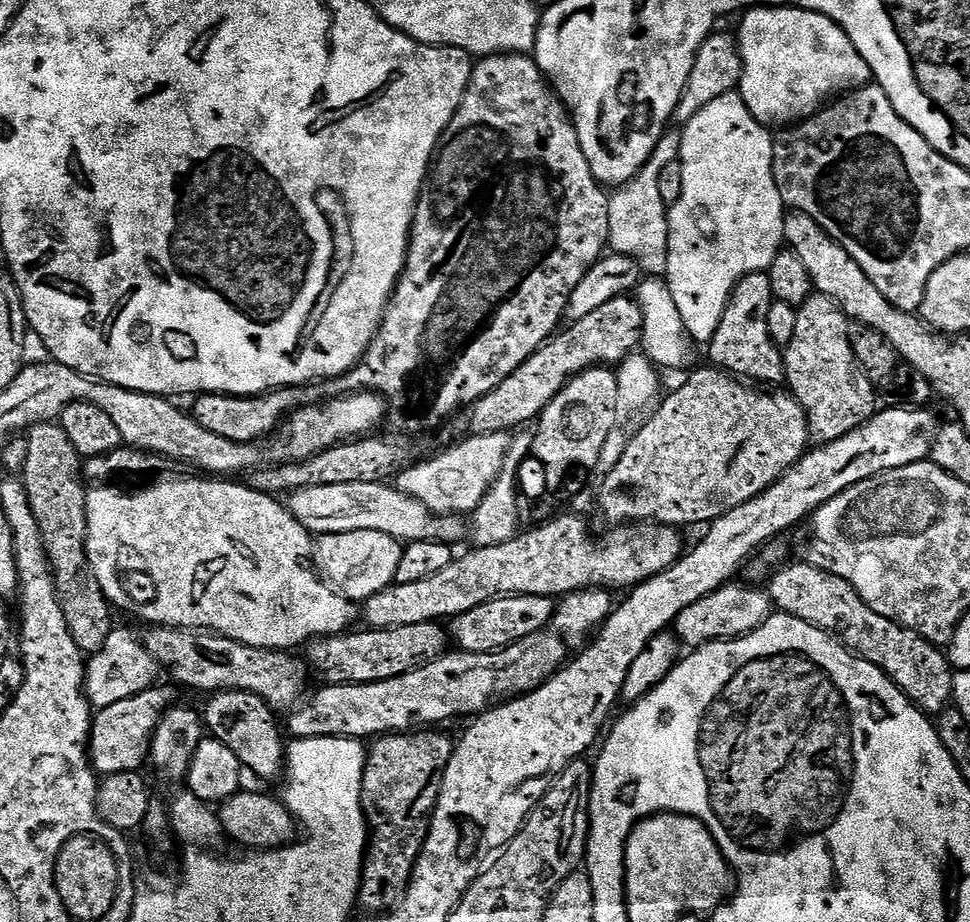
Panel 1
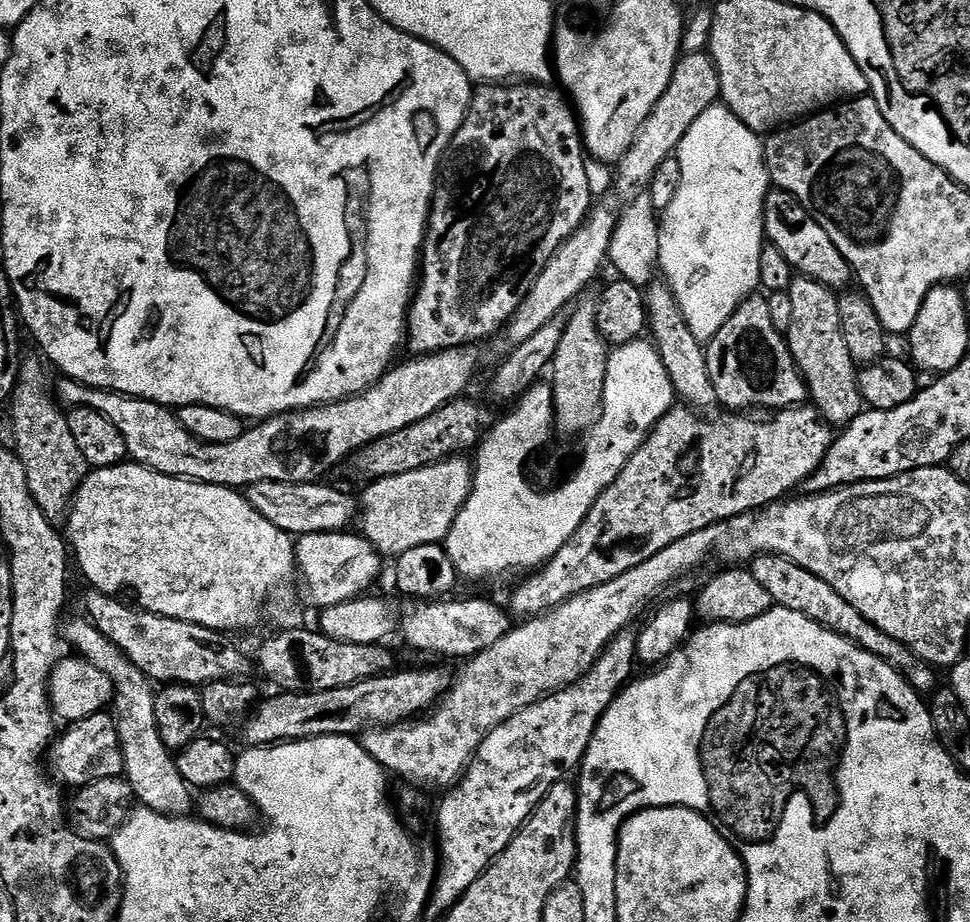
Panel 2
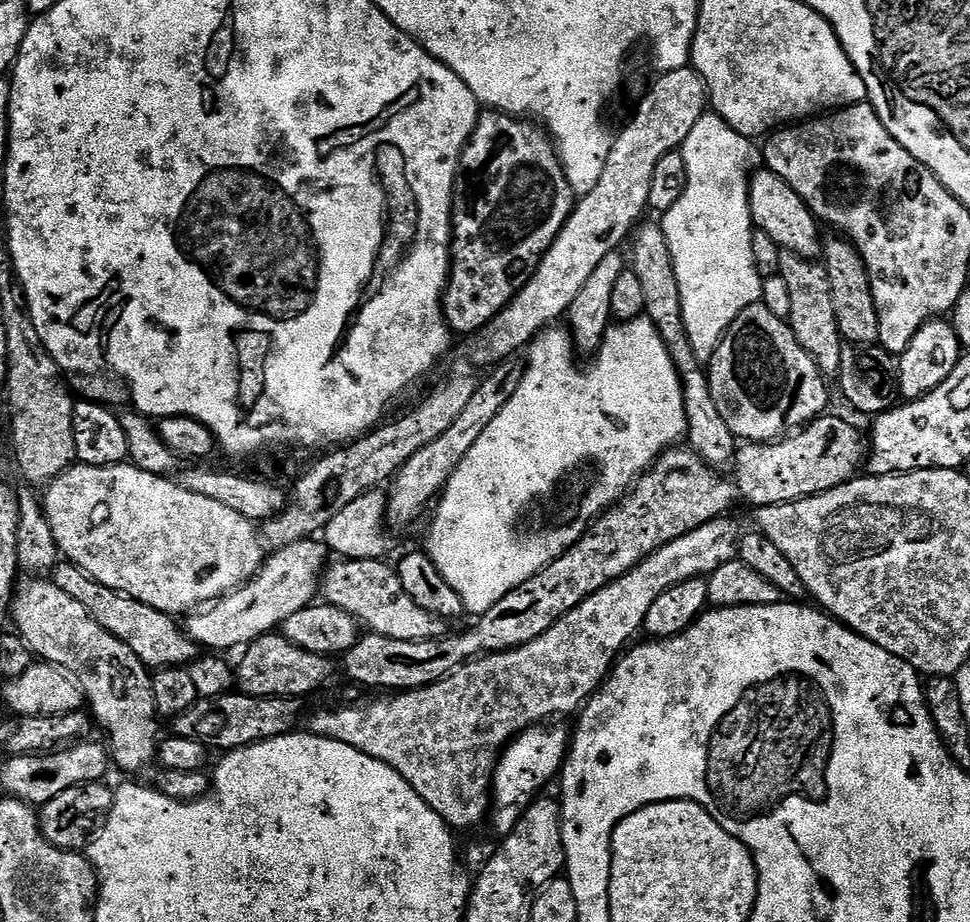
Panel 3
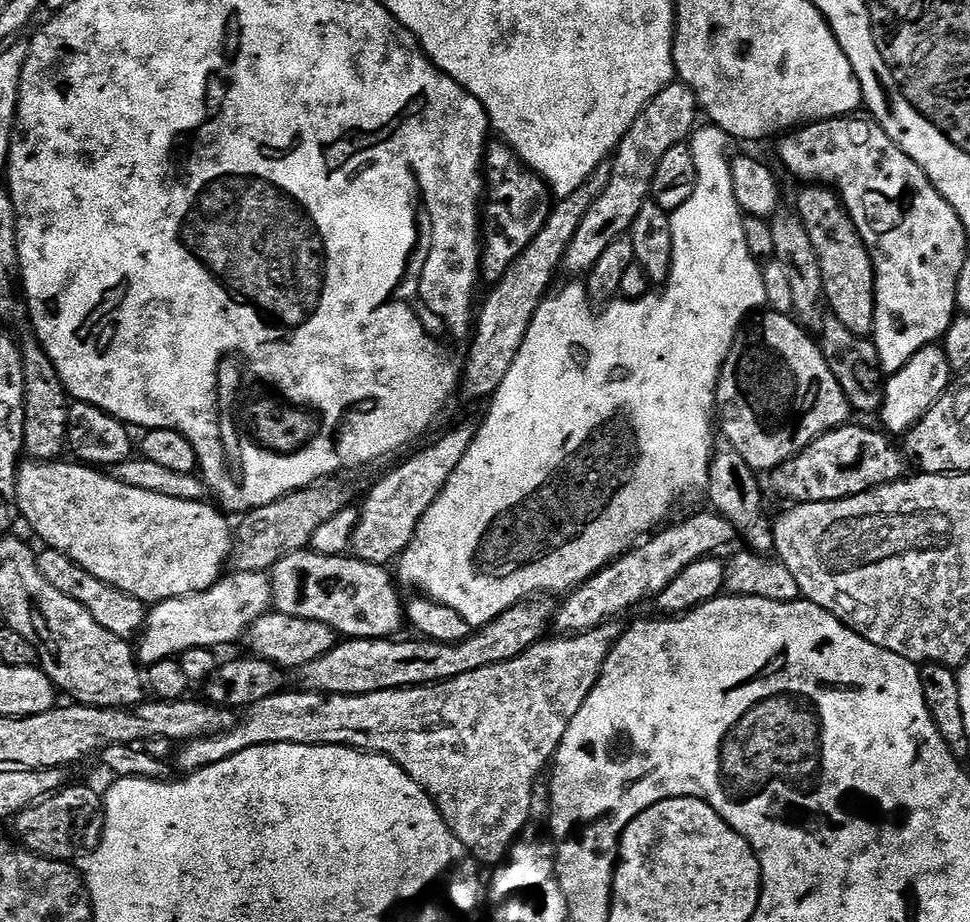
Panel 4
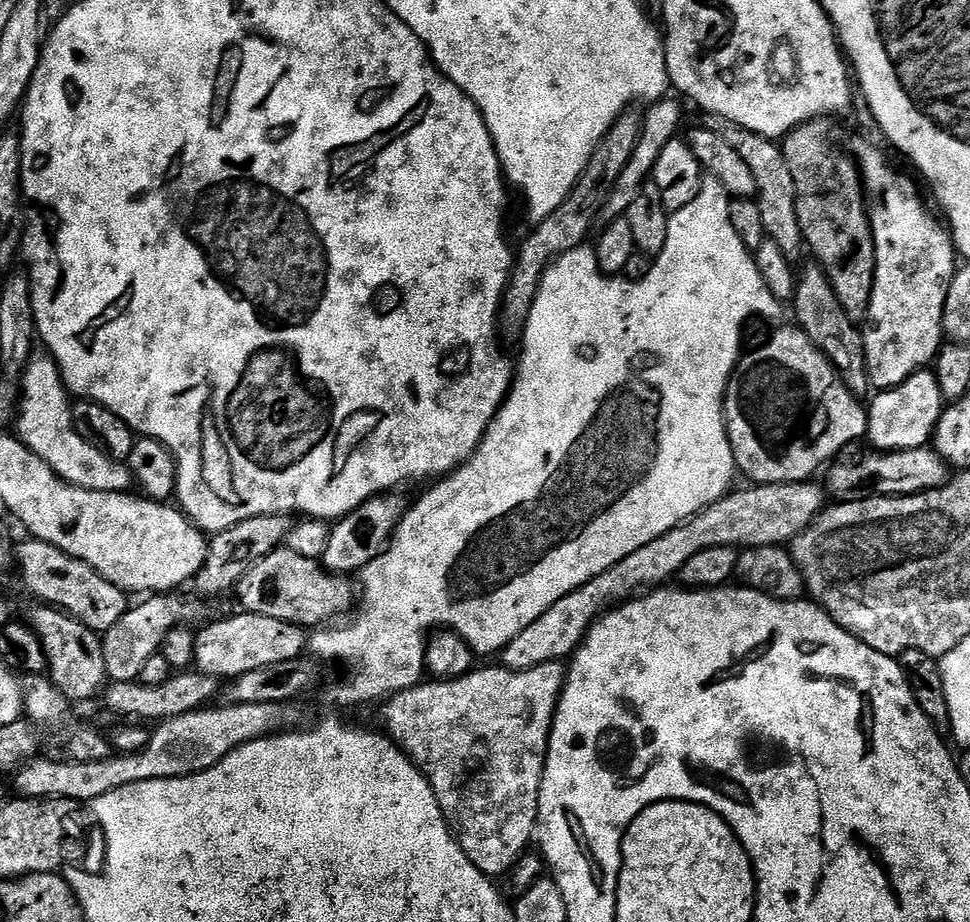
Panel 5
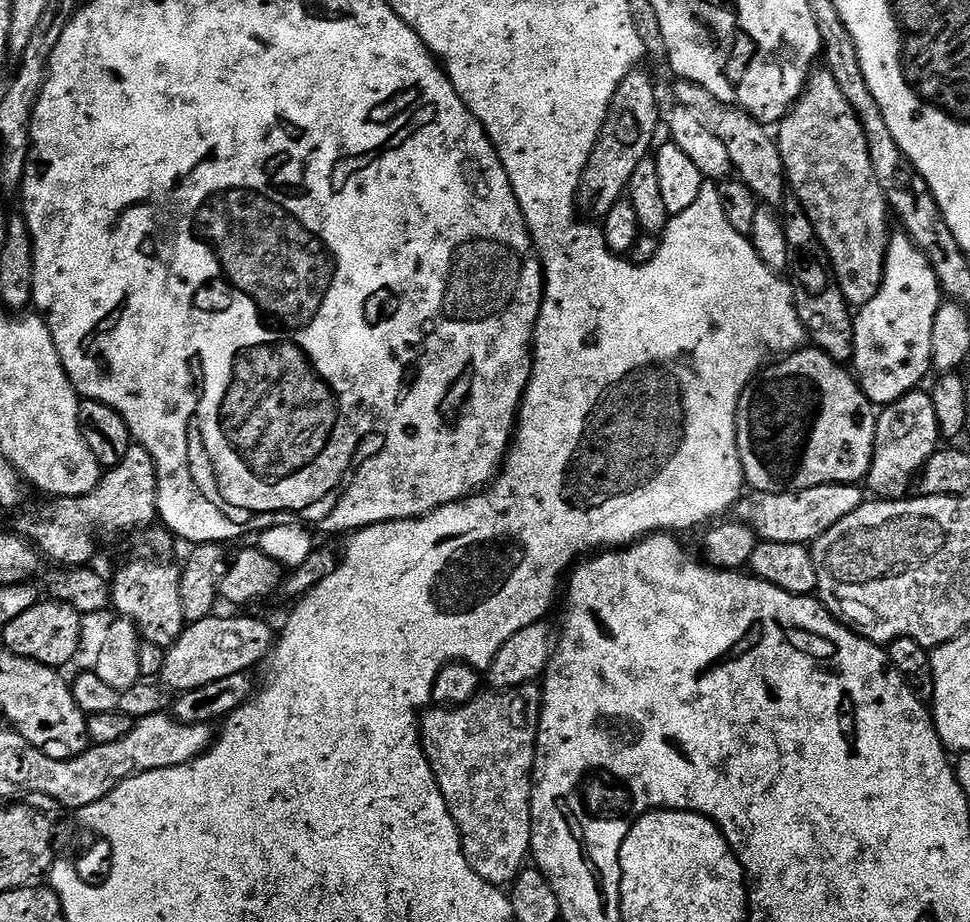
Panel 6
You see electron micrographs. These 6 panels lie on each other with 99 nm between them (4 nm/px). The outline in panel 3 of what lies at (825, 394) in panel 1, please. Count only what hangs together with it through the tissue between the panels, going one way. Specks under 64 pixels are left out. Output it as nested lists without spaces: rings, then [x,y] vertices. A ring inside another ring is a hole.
[[[781,251],[780,275],[790,286],[790,314],[787,322],[794,330],[794,338],[814,358],[825,377],[839,373],[845,340],[838,330],[838,318],[834,318],[834,298],[830,295],[830,278],[823,263],[807,260],[793,252]]]

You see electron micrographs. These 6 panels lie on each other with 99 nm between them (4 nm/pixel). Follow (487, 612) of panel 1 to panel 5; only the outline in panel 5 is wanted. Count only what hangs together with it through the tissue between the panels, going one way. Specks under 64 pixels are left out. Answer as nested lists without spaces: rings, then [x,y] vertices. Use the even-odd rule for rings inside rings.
[[[276,548],[262,562],[255,564],[236,585],[240,608],[296,624],[305,630],[316,630],[329,622],[336,622],[352,608],[352,584],[347,575],[329,572],[317,561],[298,554],[293,548]]]

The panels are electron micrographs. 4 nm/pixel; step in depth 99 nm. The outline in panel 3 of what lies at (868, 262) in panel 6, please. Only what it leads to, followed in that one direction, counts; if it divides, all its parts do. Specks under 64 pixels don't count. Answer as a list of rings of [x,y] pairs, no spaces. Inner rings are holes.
[[[836,238],[840,240],[825,239],[822,244],[822,263],[828,270],[830,278],[830,295],[834,298],[834,318],[838,318],[838,330],[840,336],[849,344],[875,345],[880,338],[880,327],[878,326],[878,310],[874,306],[874,294],[870,286],[870,274],[866,270],[866,262],[851,240],[847,238]]]

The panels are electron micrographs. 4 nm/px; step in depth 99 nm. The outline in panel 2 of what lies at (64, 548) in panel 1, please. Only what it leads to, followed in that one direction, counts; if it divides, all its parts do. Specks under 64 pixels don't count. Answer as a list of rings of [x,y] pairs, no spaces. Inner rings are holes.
[[[25,359],[21,363],[16,391],[12,393],[10,401],[12,436],[16,439],[16,456],[22,466],[26,466],[26,482],[30,482],[34,502],[42,506],[42,514],[46,514],[48,520],[60,522],[67,517],[72,498],[90,469],[86,458],[82,458],[82,450],[78,450],[74,442],[74,434],[70,434],[65,409],[52,393],[54,384],[51,379],[48,381],[49,369],[45,361],[40,360]]]

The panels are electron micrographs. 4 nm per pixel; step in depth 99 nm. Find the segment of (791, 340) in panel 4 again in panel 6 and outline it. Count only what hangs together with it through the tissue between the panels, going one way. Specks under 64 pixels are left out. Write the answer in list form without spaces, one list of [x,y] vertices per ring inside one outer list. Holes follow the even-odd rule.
[[[805,346],[795,352],[787,353],[783,358],[769,363],[755,380],[751,380],[746,385],[740,395],[738,410],[736,411],[736,441],[744,471],[745,485],[758,492],[797,492],[798,490],[810,490],[810,486],[826,486],[827,484],[859,485],[867,477],[869,470],[872,469],[872,455],[876,445],[877,415],[877,409],[872,401],[866,398],[866,394],[860,389],[855,375],[845,365],[831,360],[825,352],[820,351],[815,346]]]

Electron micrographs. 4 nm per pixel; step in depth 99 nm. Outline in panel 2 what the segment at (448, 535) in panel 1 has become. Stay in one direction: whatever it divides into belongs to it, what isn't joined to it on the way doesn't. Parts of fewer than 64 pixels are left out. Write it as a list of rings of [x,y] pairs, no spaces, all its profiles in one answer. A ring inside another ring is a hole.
[[[258,482],[249,484],[246,495],[250,506],[262,514],[262,518],[270,518],[278,530],[299,538],[311,532],[338,532],[353,523],[358,512],[358,504],[344,492],[336,488],[327,488],[324,482],[310,484],[291,484],[290,482]]]

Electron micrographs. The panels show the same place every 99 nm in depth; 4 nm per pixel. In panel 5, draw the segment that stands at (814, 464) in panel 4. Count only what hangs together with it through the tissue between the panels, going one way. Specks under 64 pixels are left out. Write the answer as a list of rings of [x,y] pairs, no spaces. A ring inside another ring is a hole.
[[[925,446],[914,450],[881,452],[868,450],[865,456],[852,460],[849,464],[836,462],[827,469],[829,497],[840,502],[850,500],[872,500],[876,496],[917,496],[930,490],[938,490],[950,479],[950,469],[946,461],[936,453],[935,447]]]

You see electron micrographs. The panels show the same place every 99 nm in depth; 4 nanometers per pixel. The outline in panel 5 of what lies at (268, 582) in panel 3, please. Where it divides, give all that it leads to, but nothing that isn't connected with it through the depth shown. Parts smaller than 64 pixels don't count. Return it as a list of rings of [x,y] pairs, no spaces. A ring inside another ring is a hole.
[[[152,594],[140,605],[129,607],[125,614],[103,637],[104,657],[108,667],[109,677],[116,682],[132,682],[144,671],[147,663],[159,653],[164,646],[164,640],[176,628],[181,626],[199,625],[207,621],[208,608],[203,599],[187,600],[184,594]]]

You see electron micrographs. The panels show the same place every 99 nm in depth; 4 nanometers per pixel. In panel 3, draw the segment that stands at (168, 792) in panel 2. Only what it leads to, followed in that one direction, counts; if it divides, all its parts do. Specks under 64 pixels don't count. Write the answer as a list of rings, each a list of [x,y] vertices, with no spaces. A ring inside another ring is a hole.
[[[28,578],[17,587],[16,595],[12,597],[12,611],[10,613],[11,623],[16,623],[15,631],[24,640],[24,645],[32,651],[33,657],[39,658],[45,664],[55,664],[57,668],[64,669],[69,676],[73,677],[77,684],[80,686],[80,691],[84,694],[87,707],[90,709],[91,715],[94,717],[95,723],[100,724],[108,731],[107,743],[110,745],[110,756],[116,764],[124,772],[144,772],[153,763],[154,765],[158,760],[158,753],[162,743],[162,735],[160,736],[160,728],[156,725],[158,721],[158,713],[154,702],[154,690],[152,689],[153,673],[150,671],[147,664],[143,664],[134,653],[130,650],[130,646],[126,646],[118,638],[114,638],[114,634],[110,634],[102,626],[98,626],[98,622],[94,622],[94,618],[86,610],[86,606],[81,606],[77,600],[70,598],[70,594],[66,594],[66,590],[58,590],[58,586],[51,579],[48,578]]]

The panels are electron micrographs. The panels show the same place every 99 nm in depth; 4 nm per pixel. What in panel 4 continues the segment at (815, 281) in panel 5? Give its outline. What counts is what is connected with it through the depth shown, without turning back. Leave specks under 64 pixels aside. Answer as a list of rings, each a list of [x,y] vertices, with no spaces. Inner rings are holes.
[[[831,314],[819,321],[820,336],[818,343],[834,378],[838,378],[838,386],[842,386],[842,394],[846,394],[849,405],[860,412],[879,413],[884,405],[884,385],[886,373],[878,358],[878,350],[867,336],[853,334],[838,322]]]

